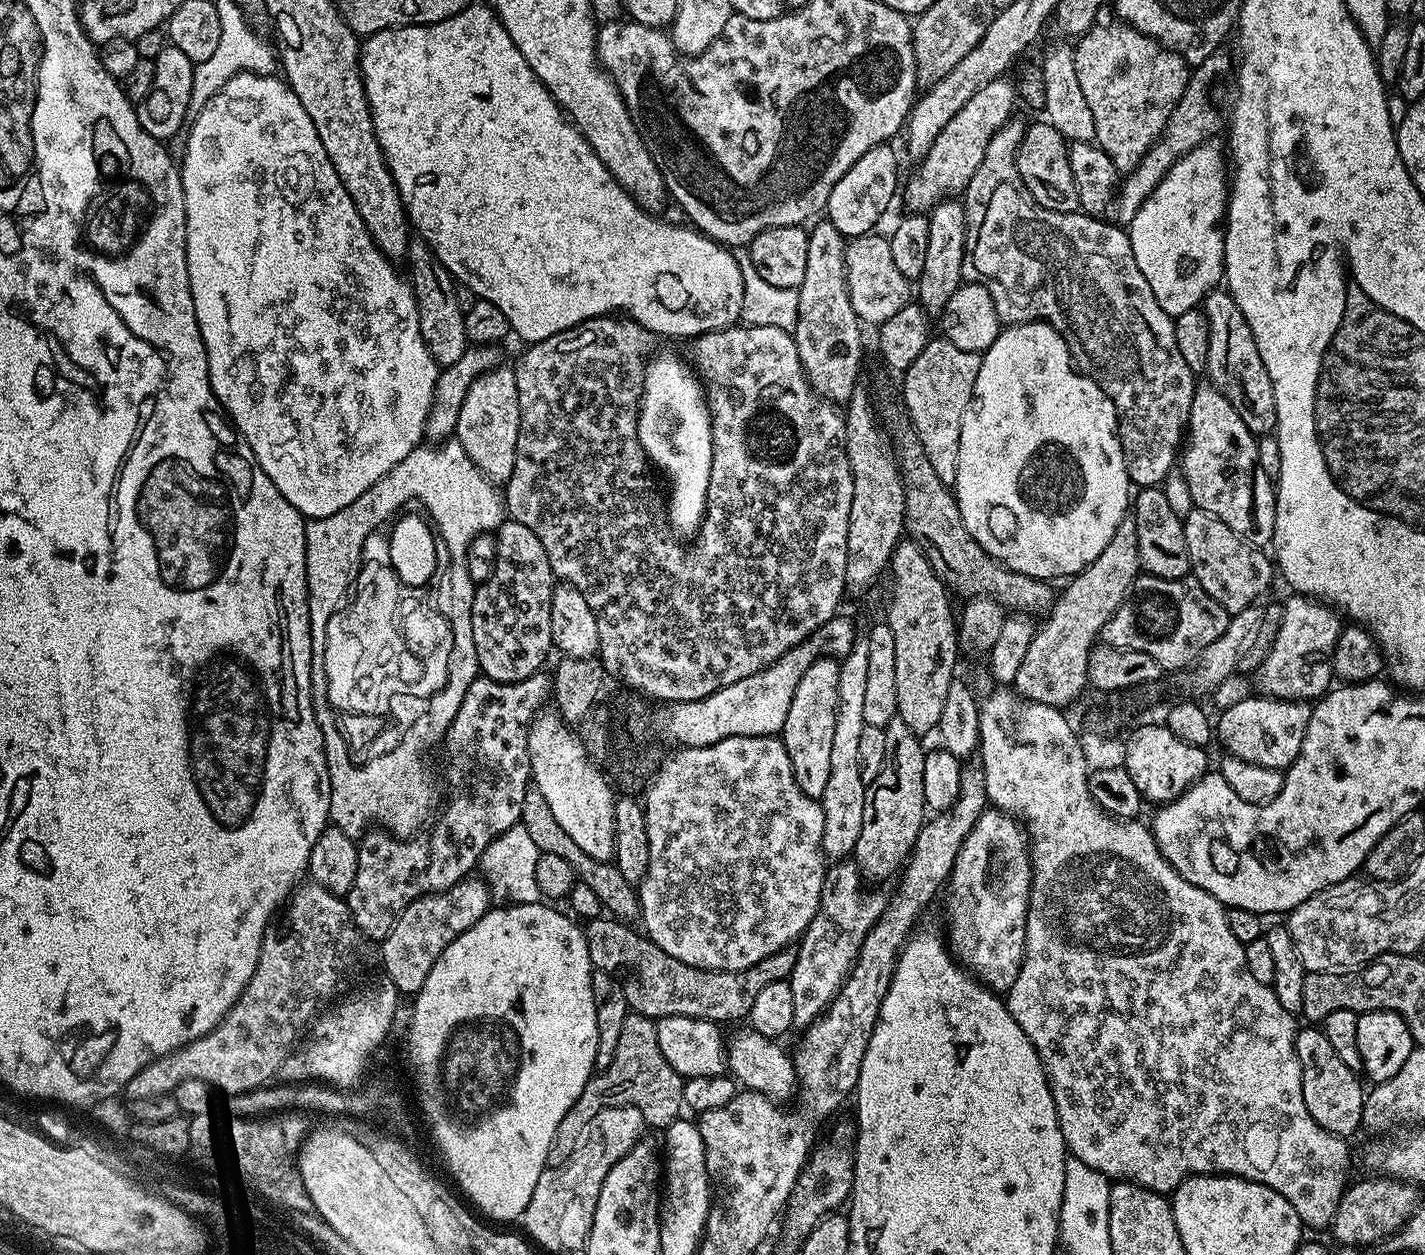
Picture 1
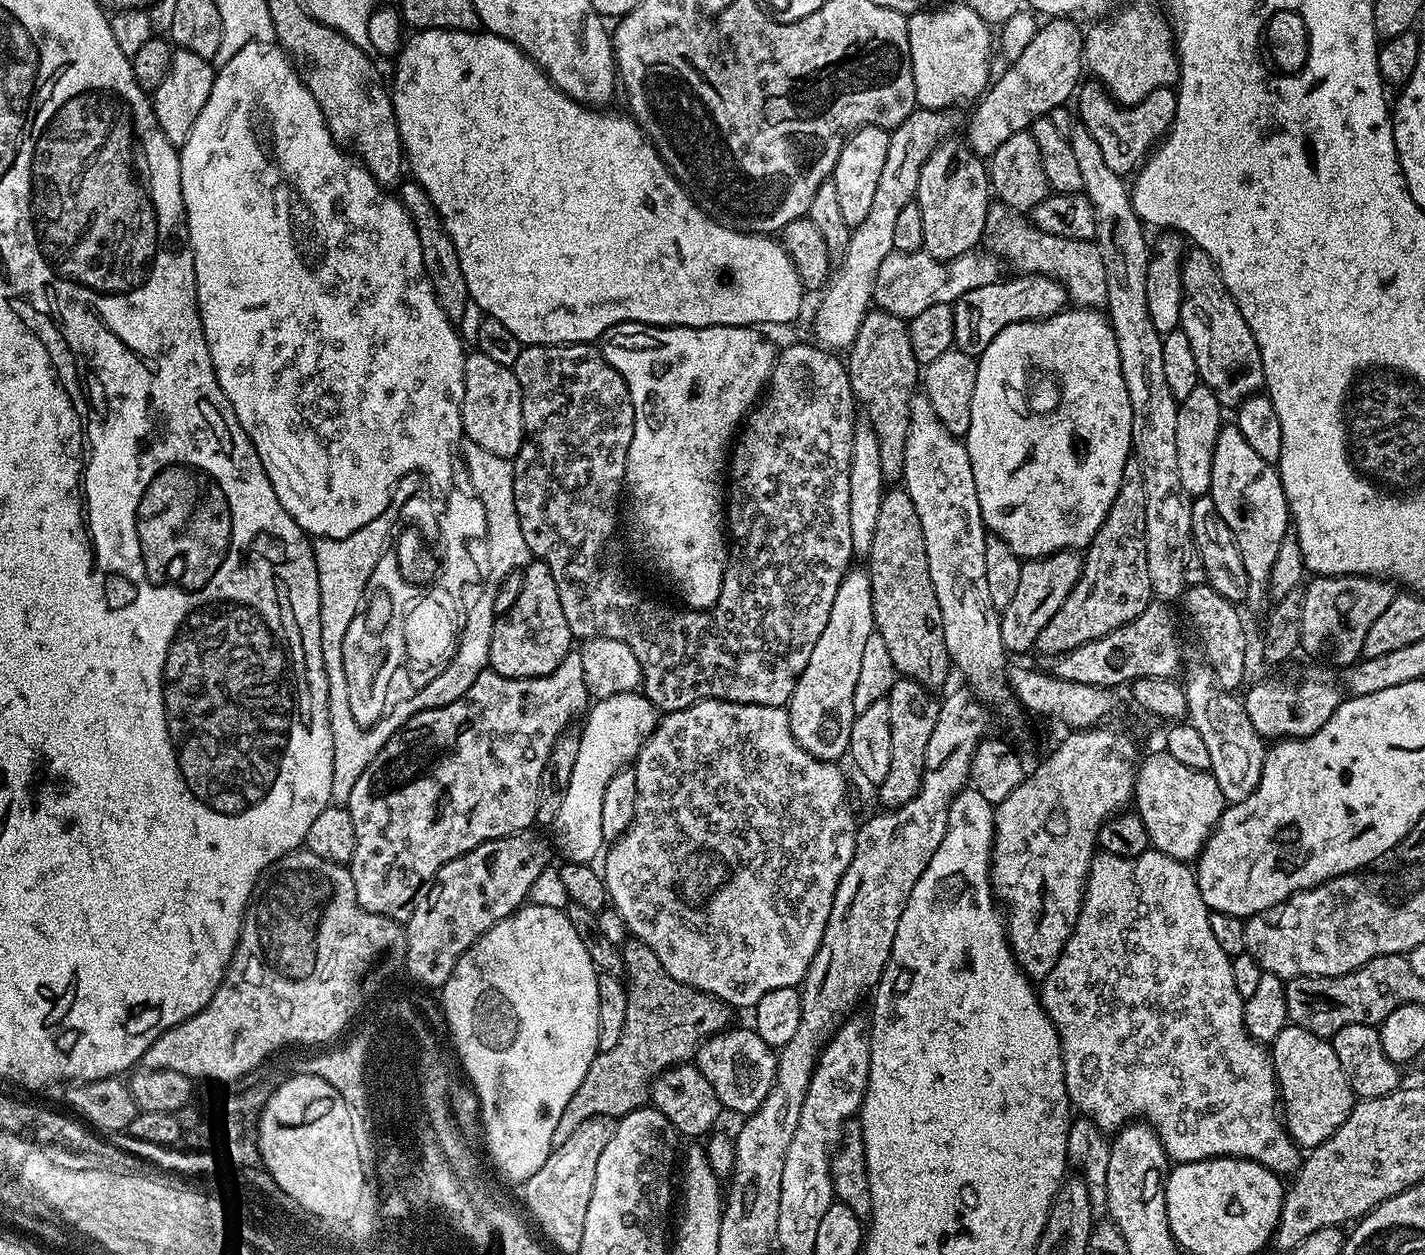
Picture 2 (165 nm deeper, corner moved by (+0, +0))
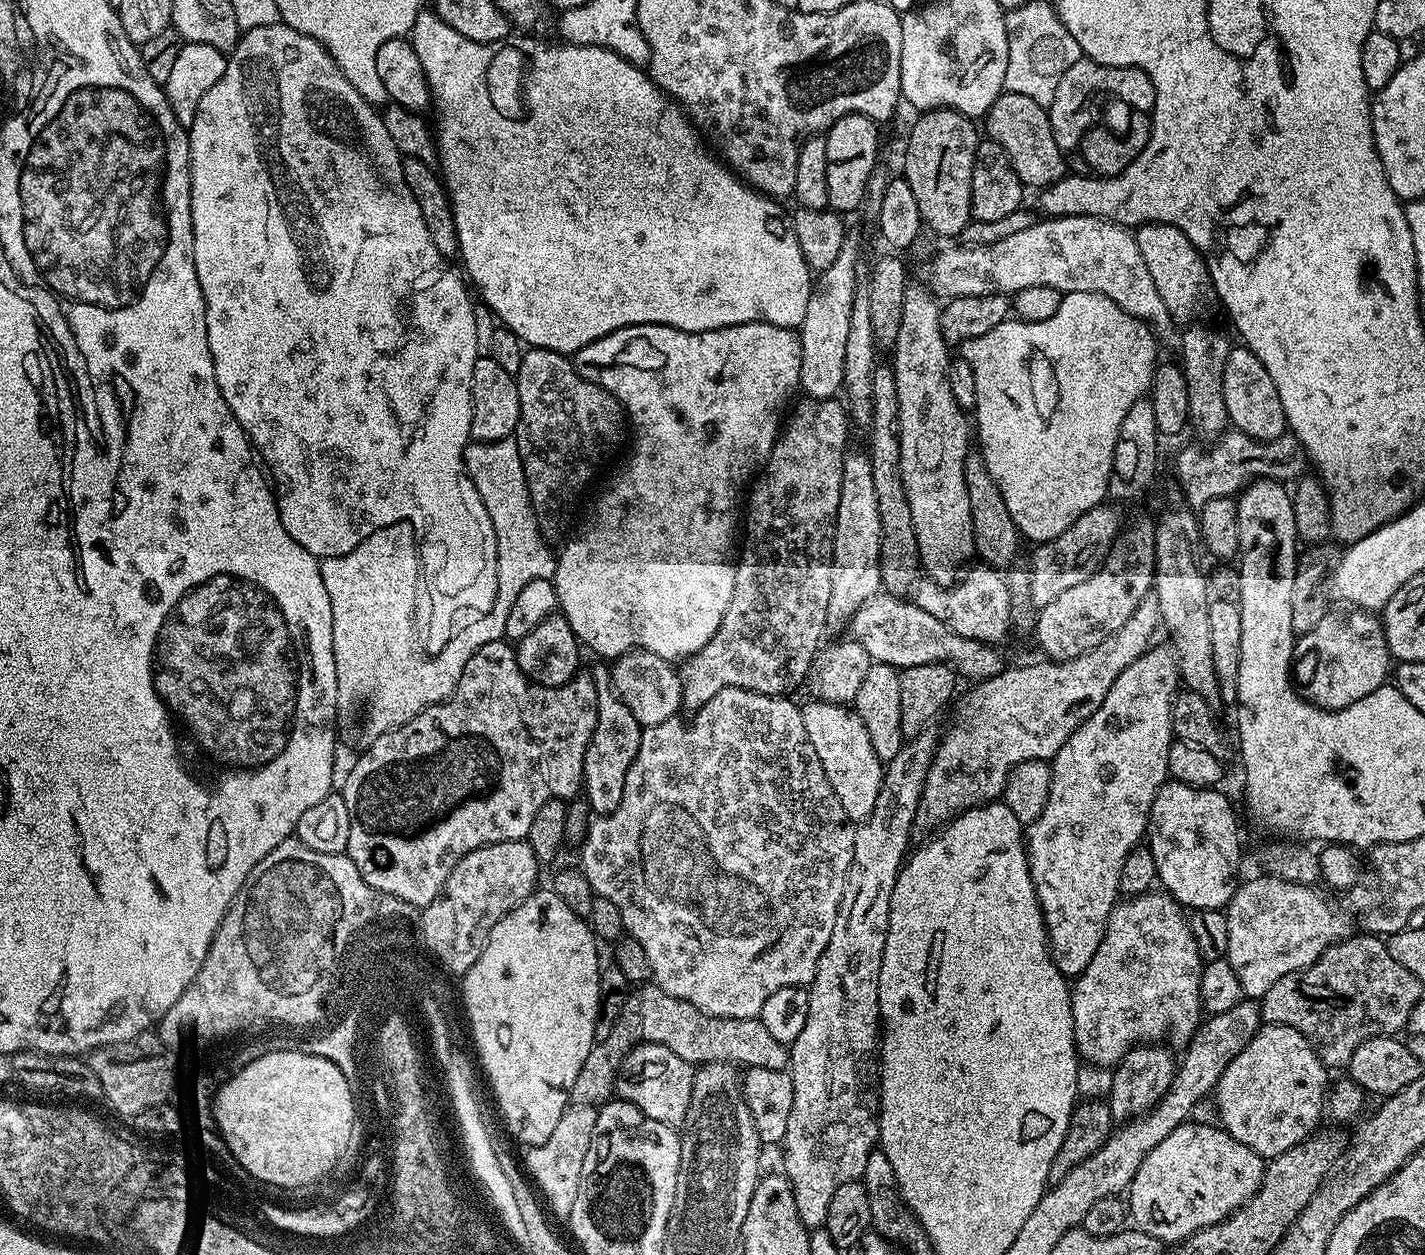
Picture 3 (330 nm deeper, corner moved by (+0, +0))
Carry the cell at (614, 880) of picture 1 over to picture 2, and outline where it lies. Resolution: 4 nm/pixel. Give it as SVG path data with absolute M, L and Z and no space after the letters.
M629 938L624 941L619 954L624 962L623 975L628 989L622 1038L618 1038L612 1049L600 1052L594 1062L590 1062L586 1078L582 1078L578 1090L574 1090L574 1098L566 1102L566 1110L562 1110L558 1126L554 1126L553 1148L562 1146L586 1118L619 1118L645 1107L650 1100L652 1082L660 1073L677 1064L689 1063L703 1040L713 1032L725 1031L733 1023L734 1012L728 1003L670 978L646 942Z

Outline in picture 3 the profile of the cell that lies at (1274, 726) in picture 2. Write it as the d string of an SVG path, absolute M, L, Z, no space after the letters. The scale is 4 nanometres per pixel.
M1336 610L1329 611L1328 615L1322 618L1322 622L1318 622L1314 630L1310 630L1310 634L1297 639L1294 648L1304 656L1316 655L1316 661L1312 664L1312 673L1308 676L1308 685L1302 688L1304 699L1320 708L1328 708L1332 712L1350 706L1358 702L1358 698L1366 698L1366 694L1374 694L1374 690L1385 687L1387 680L1384 679L1387 676L1389 679L1390 669L1394 664L1386 646L1386 634L1381 617L1363 610L1348 610L1345 616Z

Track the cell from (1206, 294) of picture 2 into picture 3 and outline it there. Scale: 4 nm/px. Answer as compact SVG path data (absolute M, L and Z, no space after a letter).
M1142 224L1135 229L1138 250L1142 250L1142 259L1146 262L1146 270L1150 270L1150 278L1154 278L1154 287L1166 302L1166 310L1173 321L1187 321L1204 304L1204 299L1213 291L1212 279L1208 273L1208 264L1199 250L1186 238L1178 226L1169 224Z

